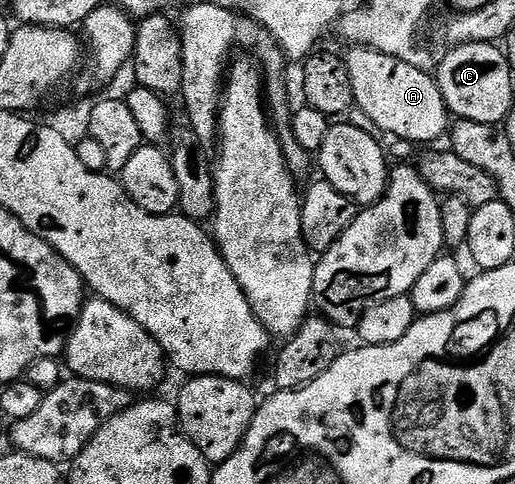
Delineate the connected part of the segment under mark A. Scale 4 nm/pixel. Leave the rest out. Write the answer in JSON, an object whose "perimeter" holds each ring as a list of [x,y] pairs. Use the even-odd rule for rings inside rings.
{"perimeter":[[[357,45],[348,50],[346,60],[350,87],[354,87],[355,108],[360,108],[382,132],[389,133],[389,138],[433,143],[449,132],[450,114],[442,99],[440,84],[432,73],[418,71],[401,59],[365,46]]]}

